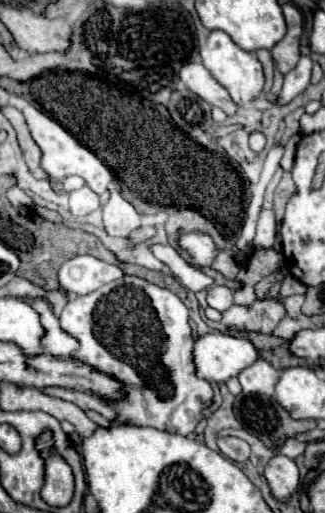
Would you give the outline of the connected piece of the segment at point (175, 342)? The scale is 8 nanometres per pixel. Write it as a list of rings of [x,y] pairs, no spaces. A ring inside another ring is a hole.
[[[124,275],[94,293],[70,299],[60,315],[60,327],[80,341],[74,359],[122,381],[126,399],[114,405],[120,421],[178,435],[196,429],[200,411],[210,405],[214,393],[208,381],[194,375],[188,309],[172,291]]]

